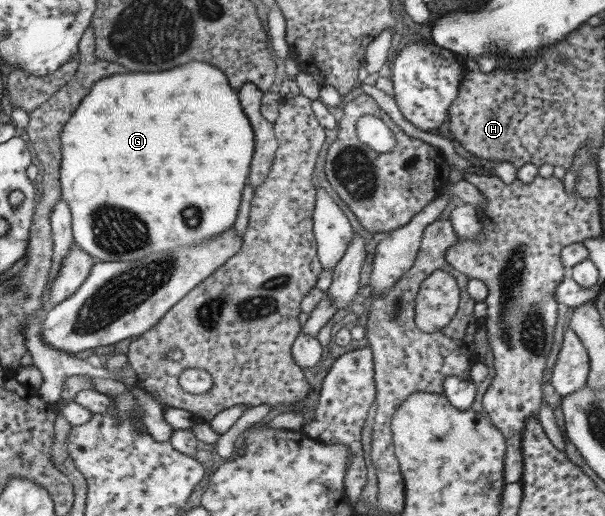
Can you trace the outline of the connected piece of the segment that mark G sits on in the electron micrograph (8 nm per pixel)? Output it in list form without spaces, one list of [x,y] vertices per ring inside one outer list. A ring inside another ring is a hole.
[[[203,61],[189,63],[185,67],[177,67],[177,69],[161,71],[161,73],[115,74],[100,79],[97,85],[93,86],[84,97],[71,119],[64,125],[61,141],[63,145],[60,171],[62,200],[65,200],[71,208],[75,242],[89,255],[103,262],[142,260],[153,253],[175,249],[175,247],[185,247],[185,245],[197,245],[201,241],[229,231],[237,221],[237,213],[239,213],[241,199],[243,199],[243,189],[247,185],[247,179],[251,173],[251,161],[253,161],[253,155],[256,152],[256,133],[252,121],[245,113],[238,90],[229,81],[224,70],[217,69],[217,67],[203,63]]]

